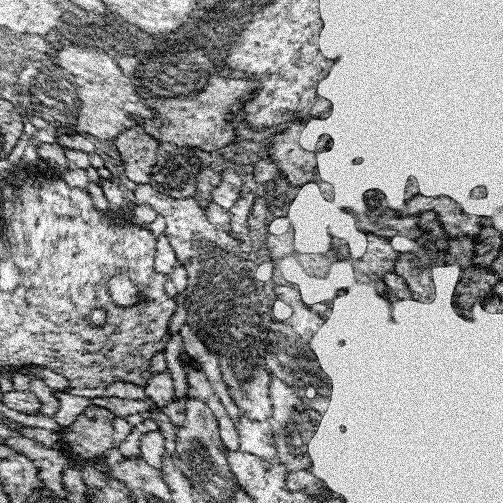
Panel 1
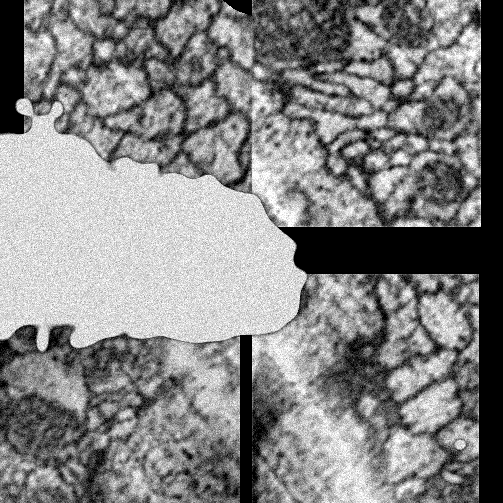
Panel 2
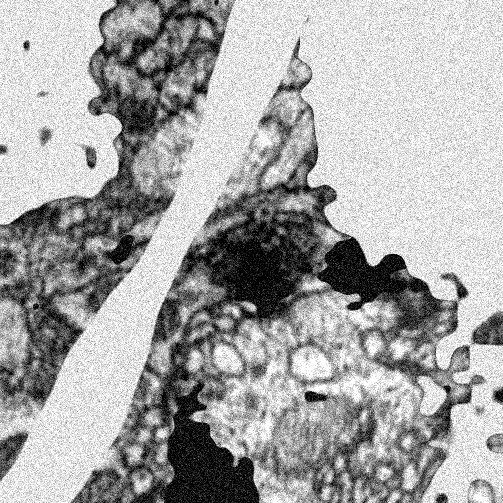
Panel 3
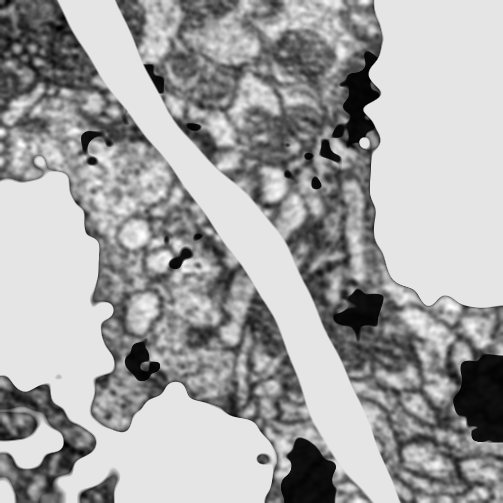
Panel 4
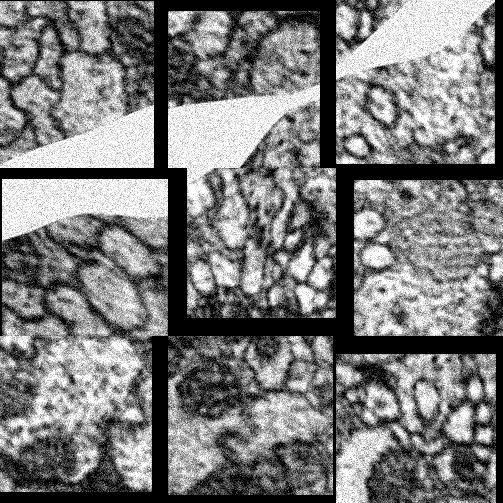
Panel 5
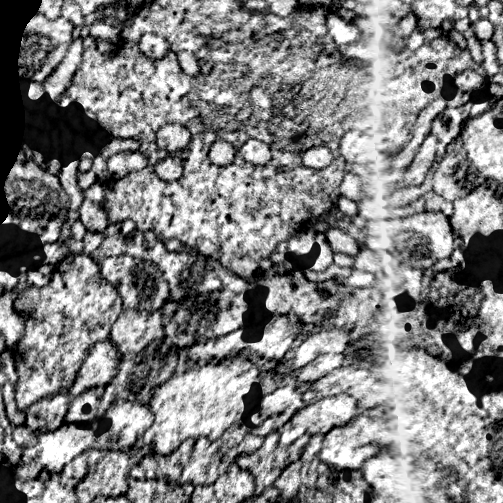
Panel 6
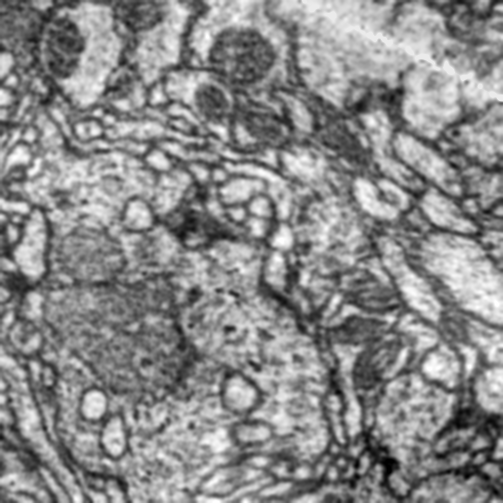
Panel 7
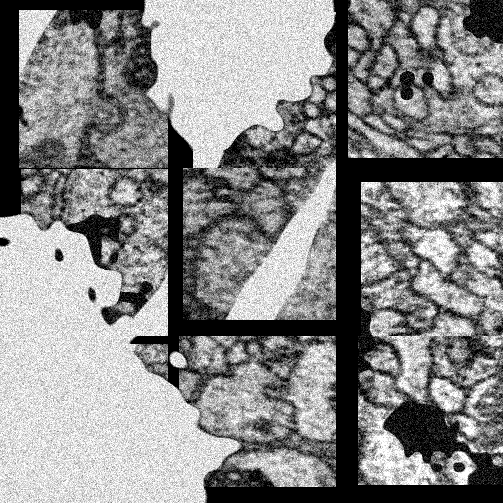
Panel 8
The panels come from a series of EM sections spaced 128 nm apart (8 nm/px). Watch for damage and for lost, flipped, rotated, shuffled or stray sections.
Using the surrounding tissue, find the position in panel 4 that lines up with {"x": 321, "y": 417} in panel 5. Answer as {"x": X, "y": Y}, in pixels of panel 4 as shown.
{"x": 185, "y": 43}

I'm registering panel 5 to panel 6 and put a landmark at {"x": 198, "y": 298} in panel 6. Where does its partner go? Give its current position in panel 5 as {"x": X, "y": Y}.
{"x": 178, "y": 83}

